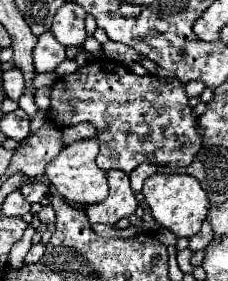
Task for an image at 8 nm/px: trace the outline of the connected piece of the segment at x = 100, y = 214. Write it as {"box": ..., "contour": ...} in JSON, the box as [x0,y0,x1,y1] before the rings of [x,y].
{"box":[85,169,137,225],"contour":[[[111,169],[107,171],[107,179],[111,187],[107,199],[85,209],[91,223],[115,225],[119,219],[129,217],[131,211],[137,209],[137,199],[129,185],[129,175],[119,169]]]}

